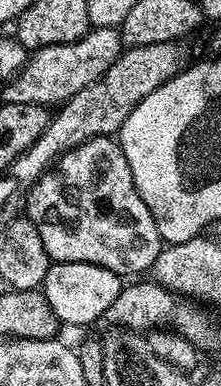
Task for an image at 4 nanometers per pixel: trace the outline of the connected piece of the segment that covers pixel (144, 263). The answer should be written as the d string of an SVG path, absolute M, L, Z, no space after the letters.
M97 137L64 156L59 157L54 168L29 186L25 216L35 225L43 239L44 250L51 262L98 264L119 275L142 275L153 270L160 251L164 248L158 234L152 211L140 199L132 179L132 167L124 155L121 144L114 137Z

